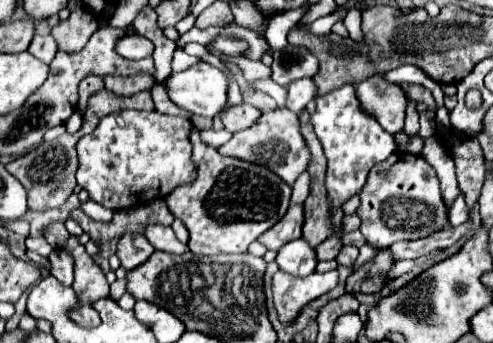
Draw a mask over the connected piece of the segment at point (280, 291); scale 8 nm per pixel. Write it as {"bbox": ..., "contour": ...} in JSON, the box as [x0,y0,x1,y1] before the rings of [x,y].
{"bbox":[272,271,338,325],"contour":[[[278,271],[272,279],[274,309],[282,325],[292,325],[300,311],[320,295],[332,291],[338,283],[338,271],[312,273],[308,277],[292,277]]]}

